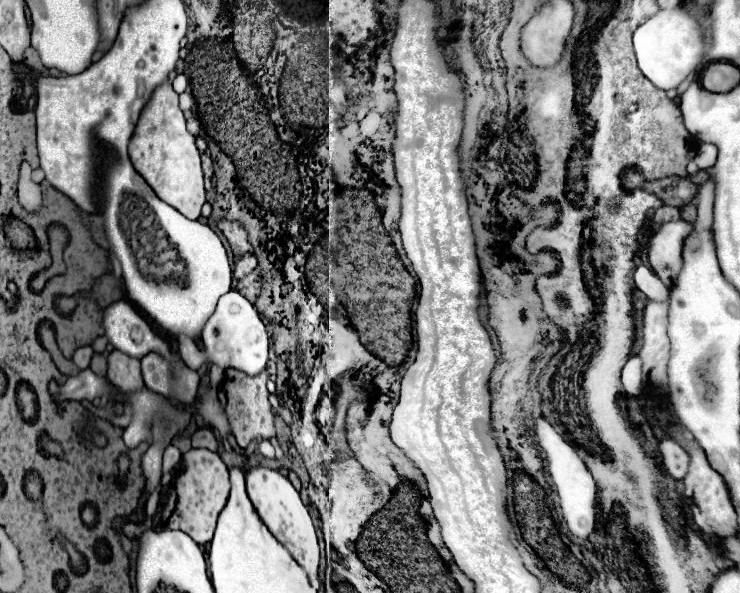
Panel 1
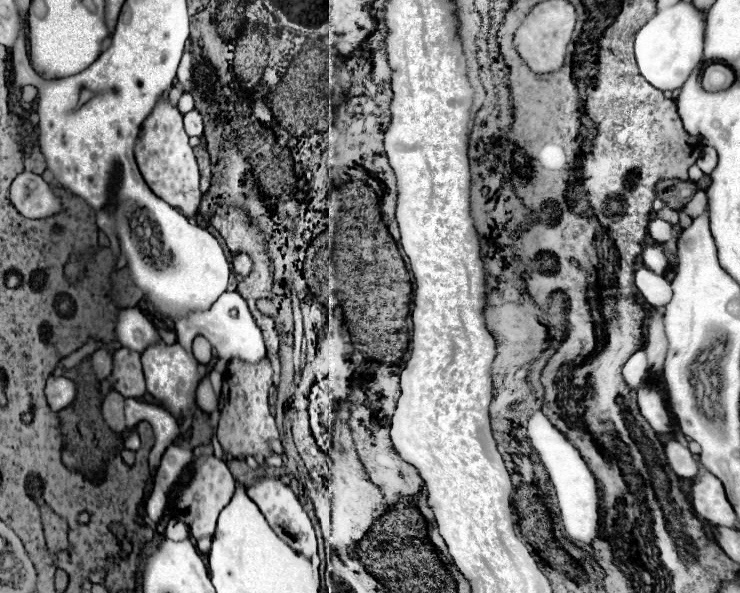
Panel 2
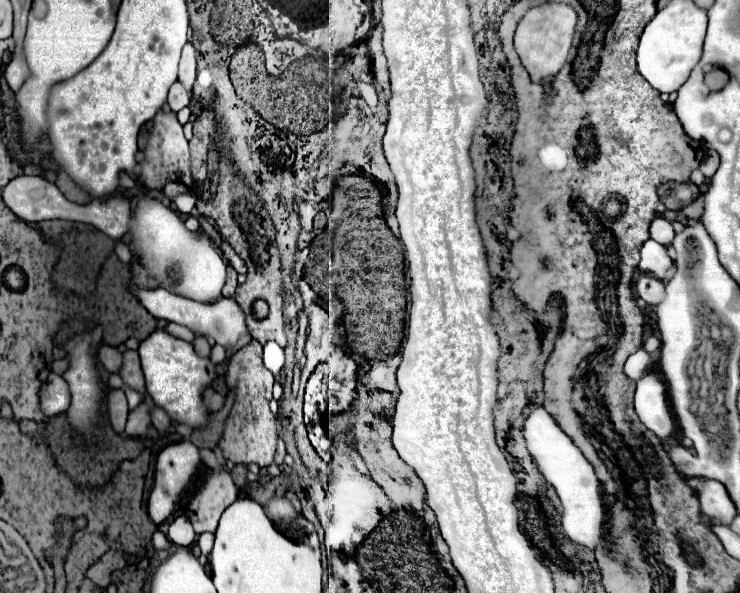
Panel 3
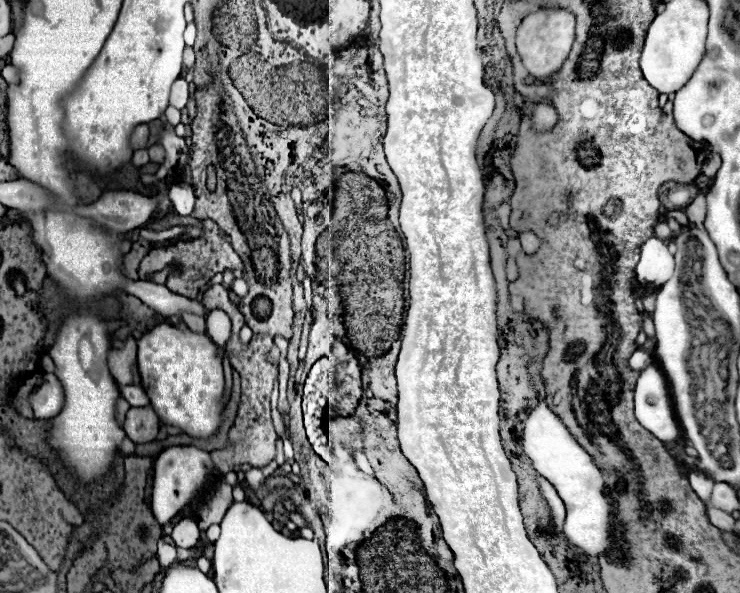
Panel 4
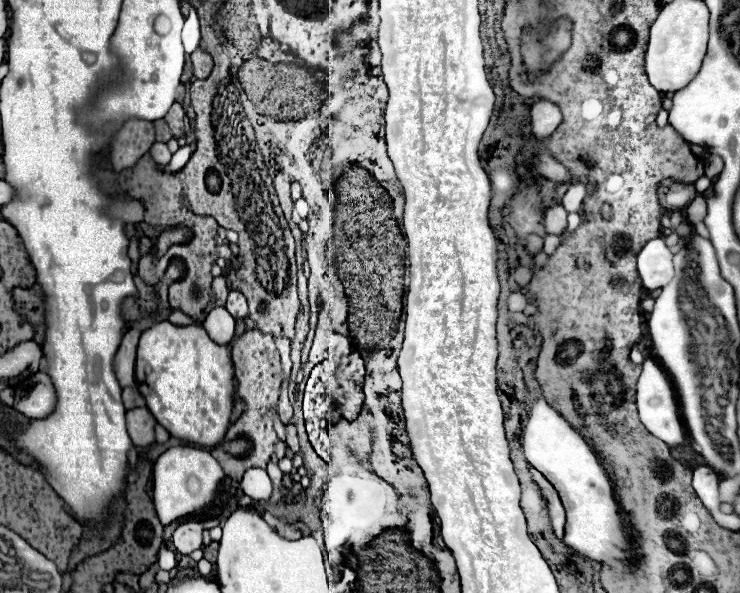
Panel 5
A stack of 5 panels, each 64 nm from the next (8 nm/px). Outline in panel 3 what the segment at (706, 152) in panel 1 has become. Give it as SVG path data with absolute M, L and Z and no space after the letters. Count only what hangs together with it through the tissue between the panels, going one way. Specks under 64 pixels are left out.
M710 149L707 153L708 156L706 156L706 160L700 164L700 170L702 170L702 174L704 174L704 176L710 176L710 174L714 174L720 164L720 158L716 151Z

